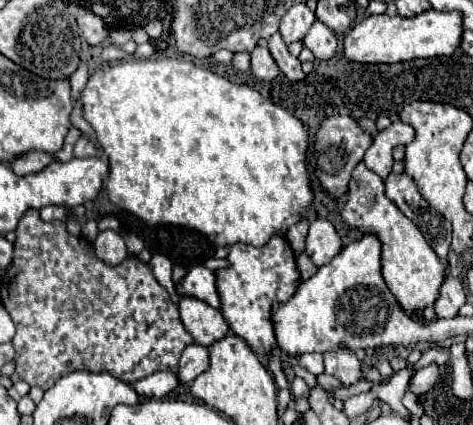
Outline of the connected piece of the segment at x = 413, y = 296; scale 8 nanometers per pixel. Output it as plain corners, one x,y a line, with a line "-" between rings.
363,161
353,169
353,177
349,181
349,201
343,207
341,217
359,231
375,233
379,237
383,243
383,279
405,311
419,311
435,305
439,287
447,275
447,263
437,257
433,247
429,247
421,231
417,231
417,225
411,219
405,219
405,215
397,211
397,205
385,197
383,179
369,171

